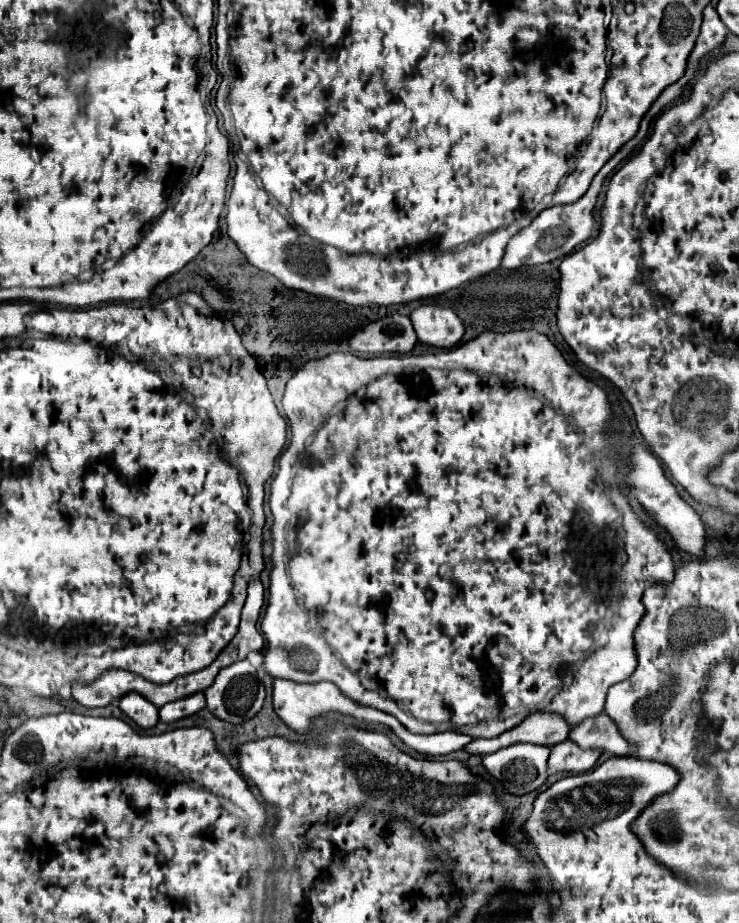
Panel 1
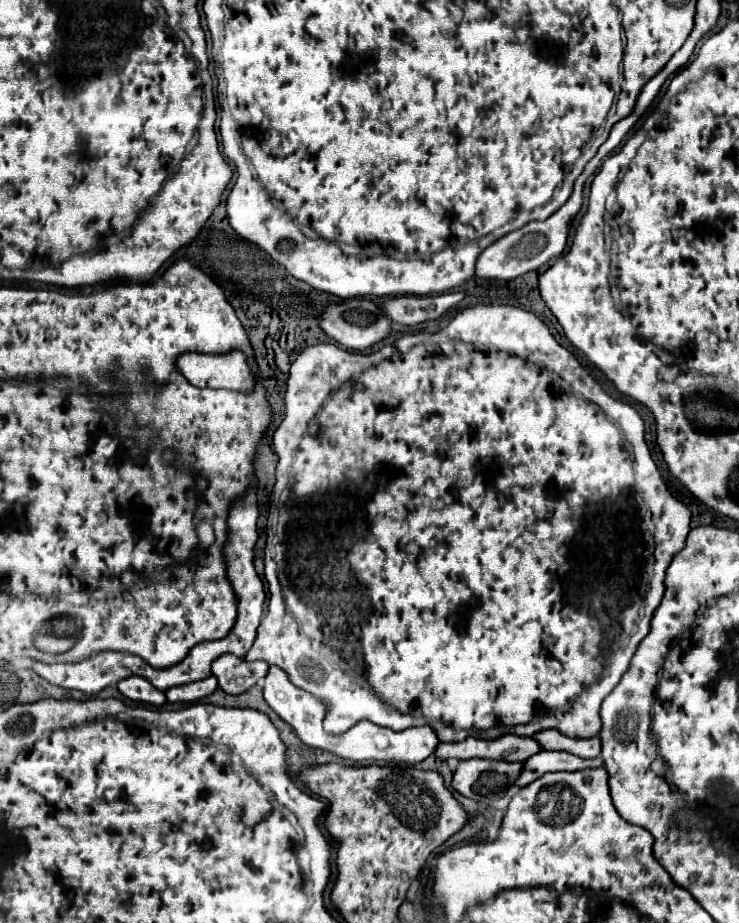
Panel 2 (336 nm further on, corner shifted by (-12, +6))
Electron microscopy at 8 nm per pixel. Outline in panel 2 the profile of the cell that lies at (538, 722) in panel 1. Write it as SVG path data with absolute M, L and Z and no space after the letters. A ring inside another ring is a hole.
M505 734L495 740L465 738L461 742L437 744L435 756L441 760L447 758L489 758L489 760L507 760L507 762L525 762L529 756L537 754L541 748L533 738L521 738L517 734Z

